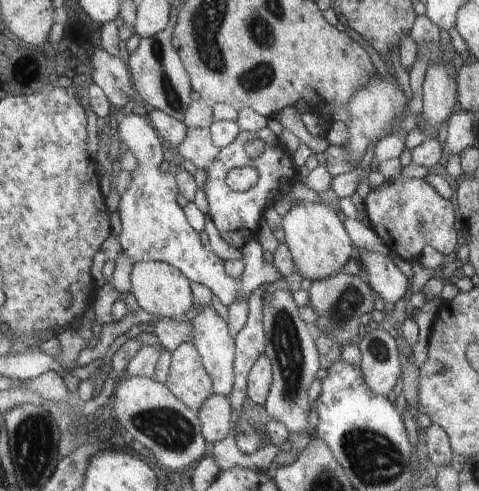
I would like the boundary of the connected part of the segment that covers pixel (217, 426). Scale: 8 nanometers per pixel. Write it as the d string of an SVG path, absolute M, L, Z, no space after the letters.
M212 395L196 412L201 435L206 442L217 443L232 431L231 409L227 398Z

